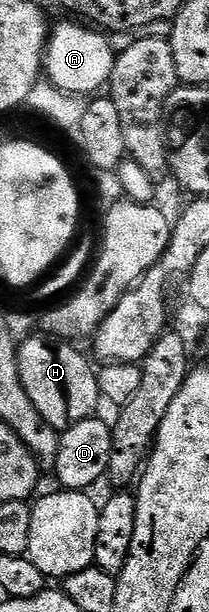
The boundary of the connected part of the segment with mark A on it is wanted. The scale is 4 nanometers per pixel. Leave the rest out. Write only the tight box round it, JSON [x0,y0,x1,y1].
[44,22,117,96]

